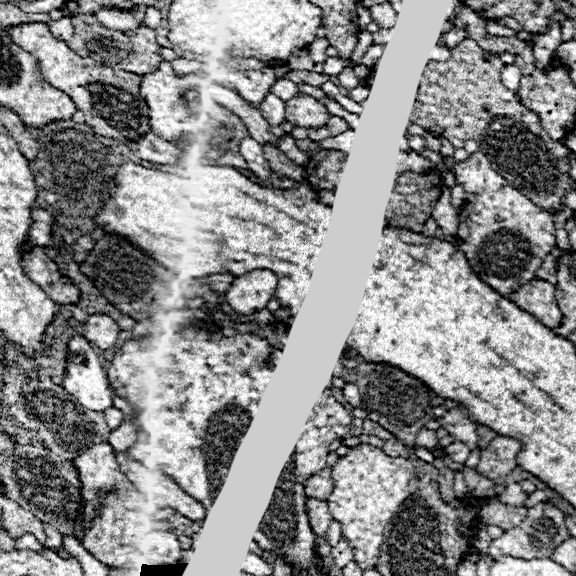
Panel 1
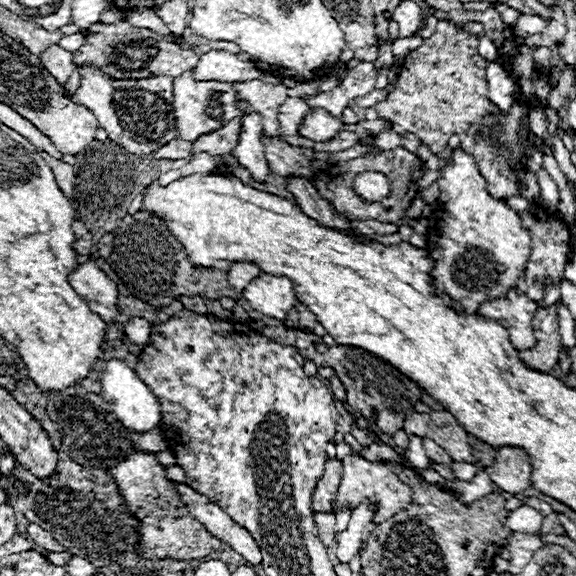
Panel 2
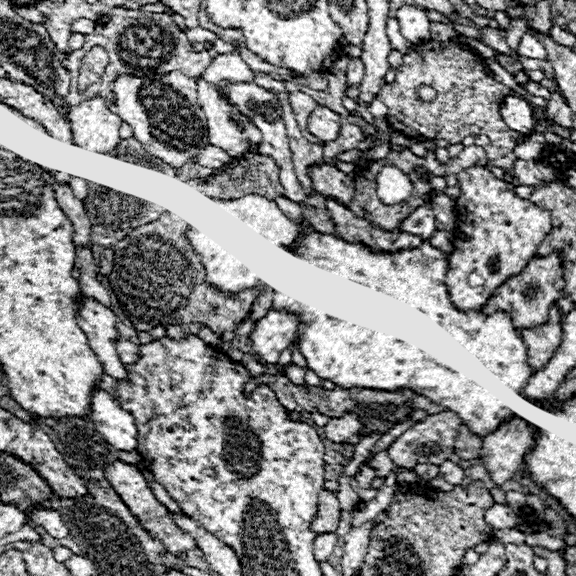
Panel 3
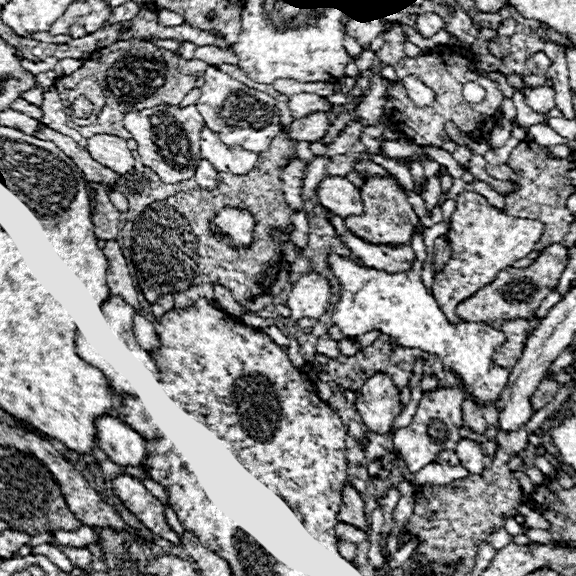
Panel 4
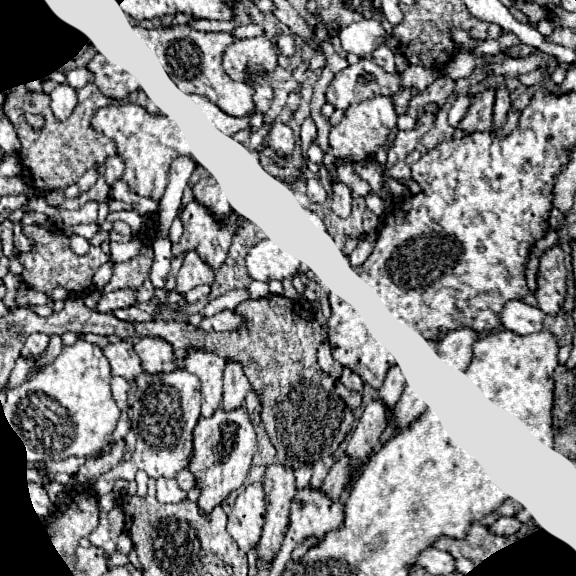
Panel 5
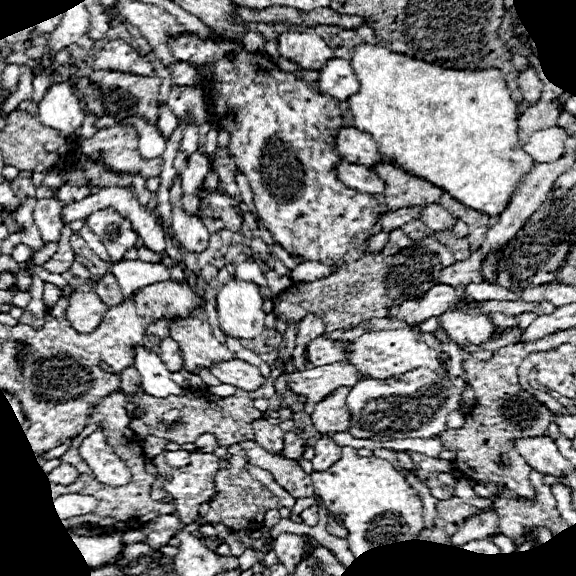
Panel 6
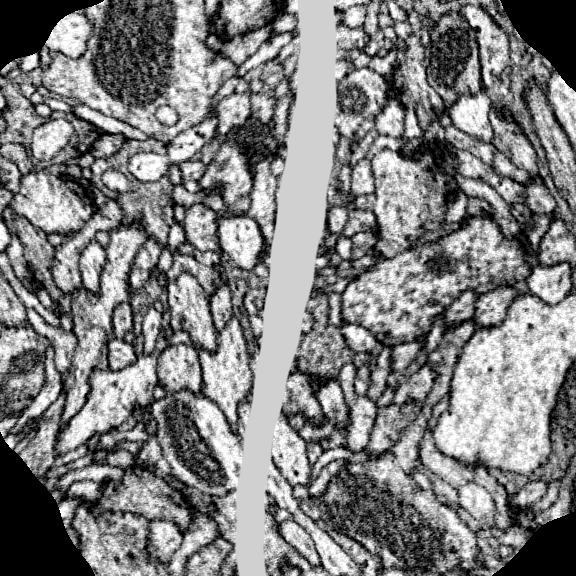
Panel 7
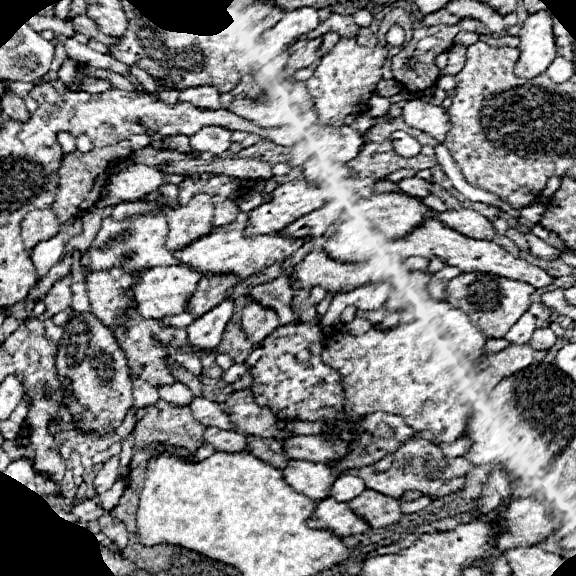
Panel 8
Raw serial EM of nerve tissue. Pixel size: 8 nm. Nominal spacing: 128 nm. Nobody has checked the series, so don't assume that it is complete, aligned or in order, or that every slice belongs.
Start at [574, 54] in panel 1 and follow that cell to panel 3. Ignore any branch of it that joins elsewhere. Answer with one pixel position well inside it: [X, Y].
[530, 47]

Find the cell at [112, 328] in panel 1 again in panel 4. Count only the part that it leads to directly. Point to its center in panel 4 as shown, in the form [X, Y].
[145, 333]

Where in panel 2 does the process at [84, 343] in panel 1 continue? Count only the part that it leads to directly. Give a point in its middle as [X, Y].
[124, 391]

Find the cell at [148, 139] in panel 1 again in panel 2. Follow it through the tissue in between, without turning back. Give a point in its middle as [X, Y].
[175, 150]

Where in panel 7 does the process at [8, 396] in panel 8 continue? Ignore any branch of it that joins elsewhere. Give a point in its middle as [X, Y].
[196, 438]

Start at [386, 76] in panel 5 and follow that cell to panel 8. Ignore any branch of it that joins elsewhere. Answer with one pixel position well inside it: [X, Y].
[497, 303]

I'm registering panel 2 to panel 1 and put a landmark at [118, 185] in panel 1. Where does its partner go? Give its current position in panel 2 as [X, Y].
[129, 180]

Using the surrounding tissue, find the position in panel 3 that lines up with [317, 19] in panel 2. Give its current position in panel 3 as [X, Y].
[312, 11]

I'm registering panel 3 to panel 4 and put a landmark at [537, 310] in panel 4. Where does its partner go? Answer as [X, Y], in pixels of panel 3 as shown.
[557, 316]

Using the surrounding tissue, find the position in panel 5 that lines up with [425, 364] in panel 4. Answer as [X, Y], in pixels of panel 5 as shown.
[306, 111]

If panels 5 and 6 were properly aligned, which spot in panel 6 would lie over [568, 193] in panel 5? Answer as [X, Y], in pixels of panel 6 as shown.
[236, 8]

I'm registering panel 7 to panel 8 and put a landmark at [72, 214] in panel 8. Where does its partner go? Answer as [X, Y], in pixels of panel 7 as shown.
[171, 496]

